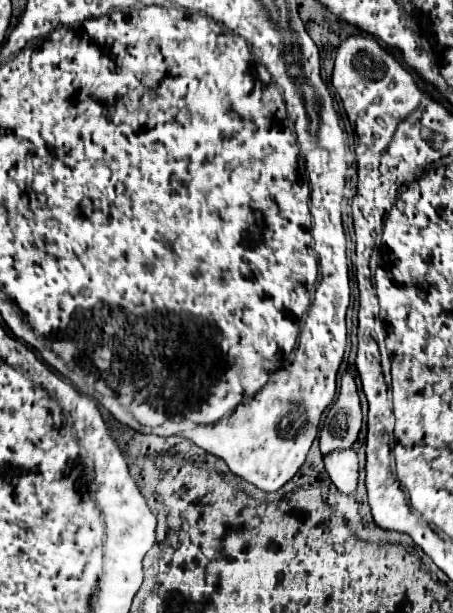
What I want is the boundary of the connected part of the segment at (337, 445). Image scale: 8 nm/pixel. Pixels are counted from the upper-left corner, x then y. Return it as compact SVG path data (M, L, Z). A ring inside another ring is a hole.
M345 373L341 377L341 393L331 405L331 409L325 411L323 425L319 431L321 441L321 453L327 455L331 451L343 451L351 449L357 441L361 429L361 403L357 395L355 379Z

